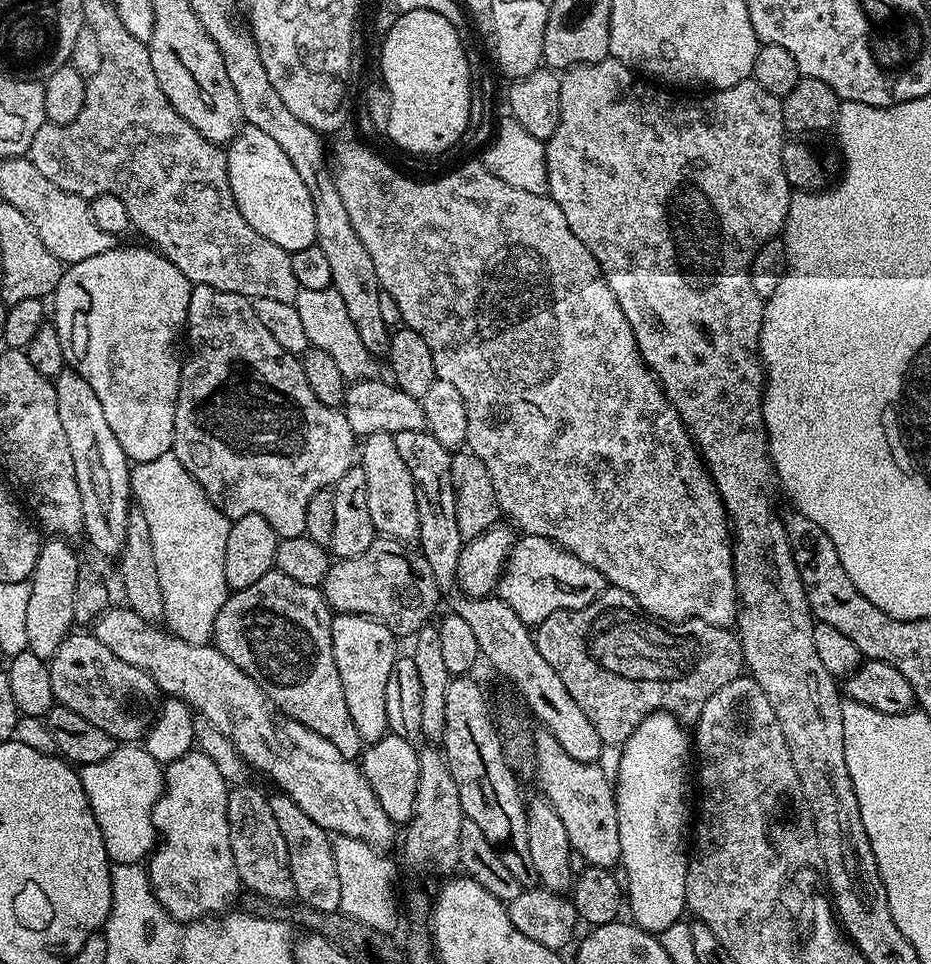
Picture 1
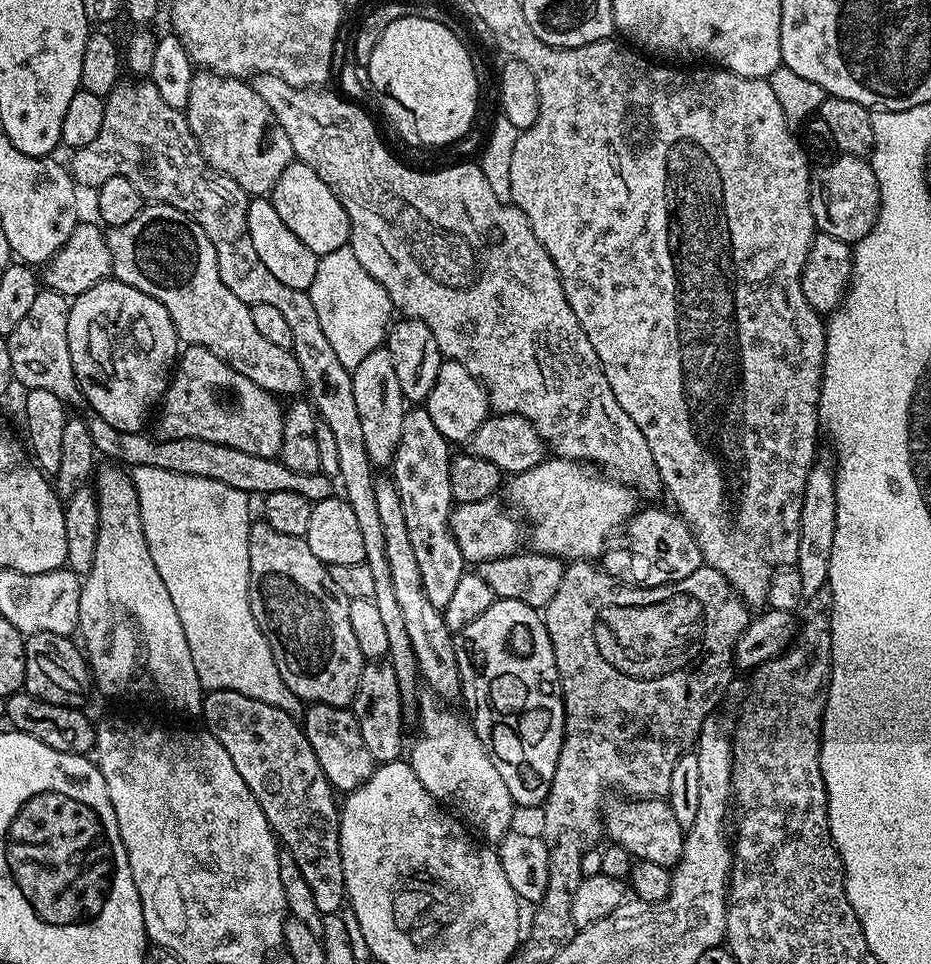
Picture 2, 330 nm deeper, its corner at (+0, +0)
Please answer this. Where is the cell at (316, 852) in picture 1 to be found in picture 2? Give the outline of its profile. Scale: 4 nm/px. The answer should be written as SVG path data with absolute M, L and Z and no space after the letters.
M234 690L208 692L204 697L203 720L206 731L218 738L222 746L226 746L226 754L230 754L238 774L242 774L242 782L250 786L250 794L254 794L258 806L262 806L262 814L266 814L268 825L276 833L277 841L292 856L302 872L302 877L310 886L318 910L323 914L339 913L345 907L346 893L340 853L338 796L328 783L326 774L322 774L322 766L318 766L318 758L306 738L303 727L297 720L290 718L286 710L270 706L258 698L246 698L246 694L238 694Z

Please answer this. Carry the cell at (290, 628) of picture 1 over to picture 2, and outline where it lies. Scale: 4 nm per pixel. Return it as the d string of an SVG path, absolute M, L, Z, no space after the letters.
M256 522L250 530L248 545L250 546L250 610L254 610L254 622L258 622L258 630L262 630L262 634L266 634L266 642L270 642L270 654L274 654L274 662L278 662L278 674L282 674L282 682L286 682L286 686L290 686L290 690L294 690L294 694L308 704L348 708L356 696L358 682L362 678L362 670L366 663L362 650L358 650L358 642L354 639L354 629L350 627L348 597L342 594L342 590L338 590L338 586L334 586L334 578L330 578L326 565L318 558L314 558L314 553L310 551L310 546L303 536L278 534L278 530L274 530L270 525Z

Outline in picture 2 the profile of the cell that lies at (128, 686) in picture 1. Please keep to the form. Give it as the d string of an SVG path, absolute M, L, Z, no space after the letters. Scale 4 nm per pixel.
M47 632L27 637L24 645L26 646L26 678L23 691L29 692L39 700L54 702L58 706L83 709L84 703L88 700L88 691L90 693L93 691L94 681L85 653L78 647L77 641Z

